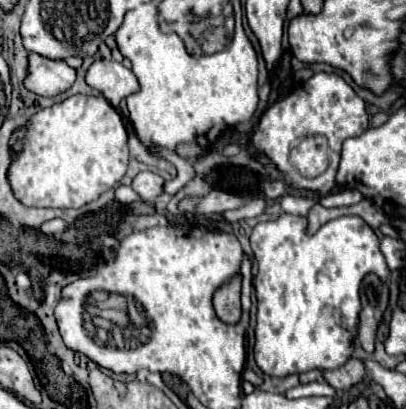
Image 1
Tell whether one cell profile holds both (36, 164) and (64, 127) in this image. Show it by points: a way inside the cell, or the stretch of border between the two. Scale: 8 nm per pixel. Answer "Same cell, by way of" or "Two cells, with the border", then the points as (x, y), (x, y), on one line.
Same cell, by way of (53, 150)

